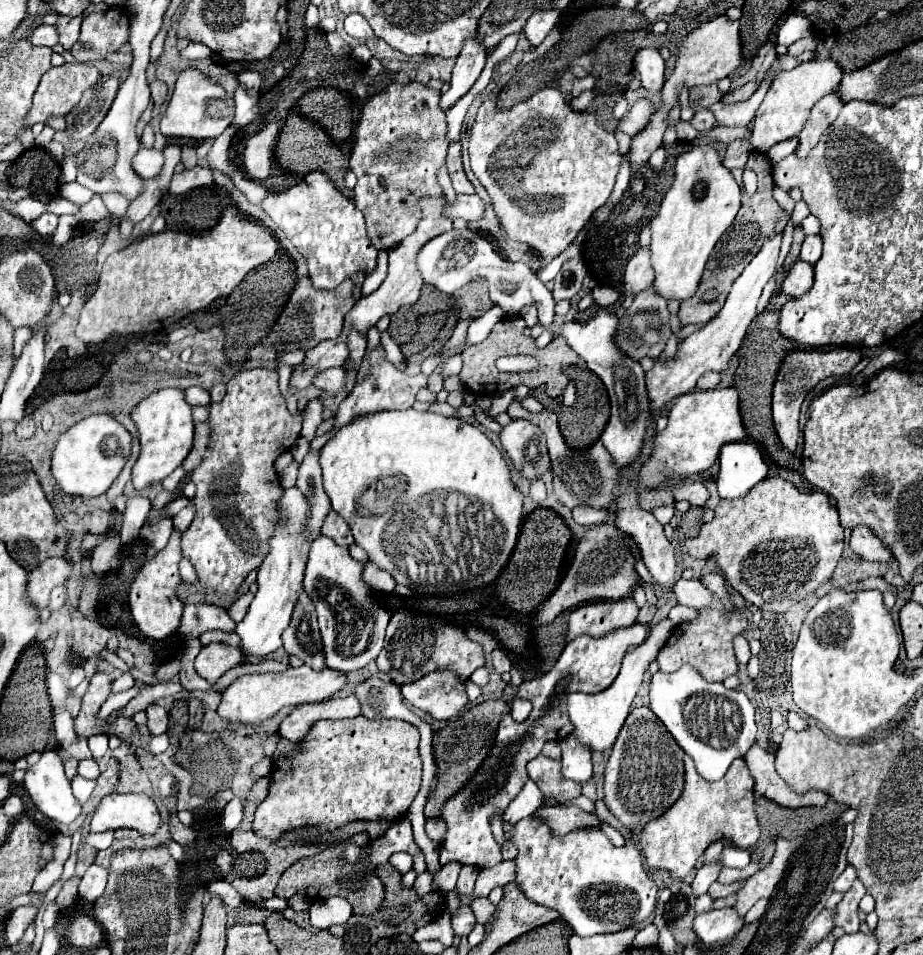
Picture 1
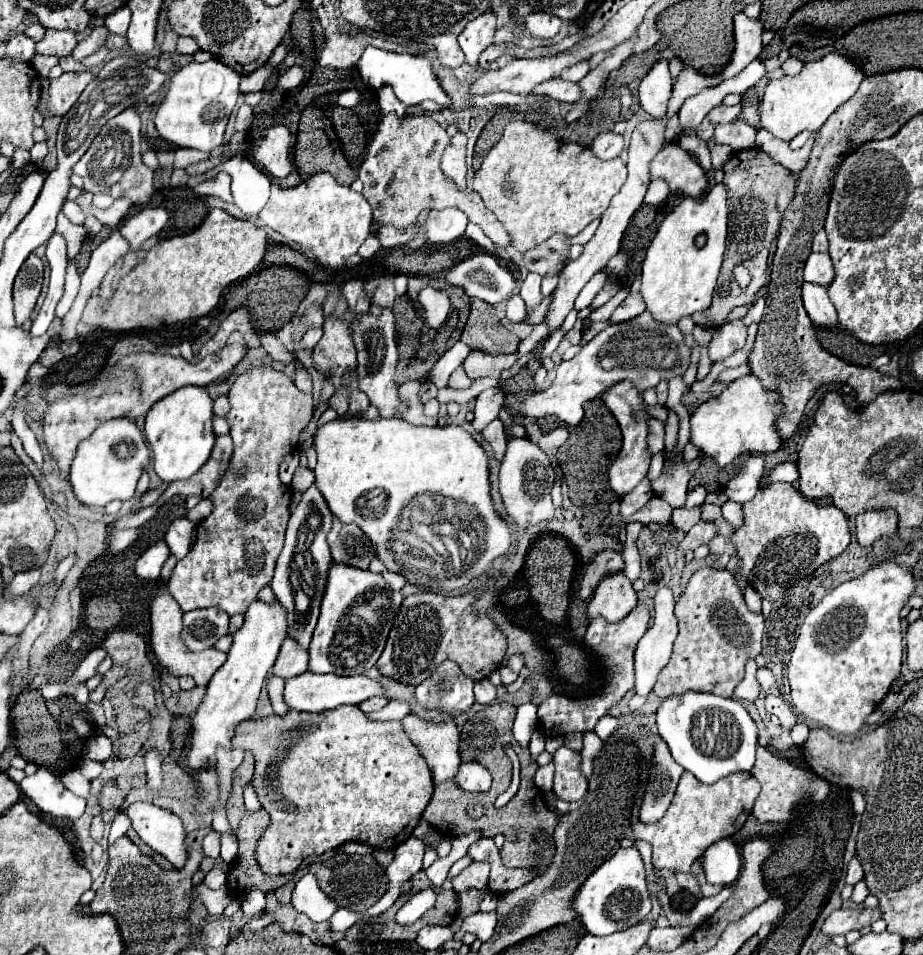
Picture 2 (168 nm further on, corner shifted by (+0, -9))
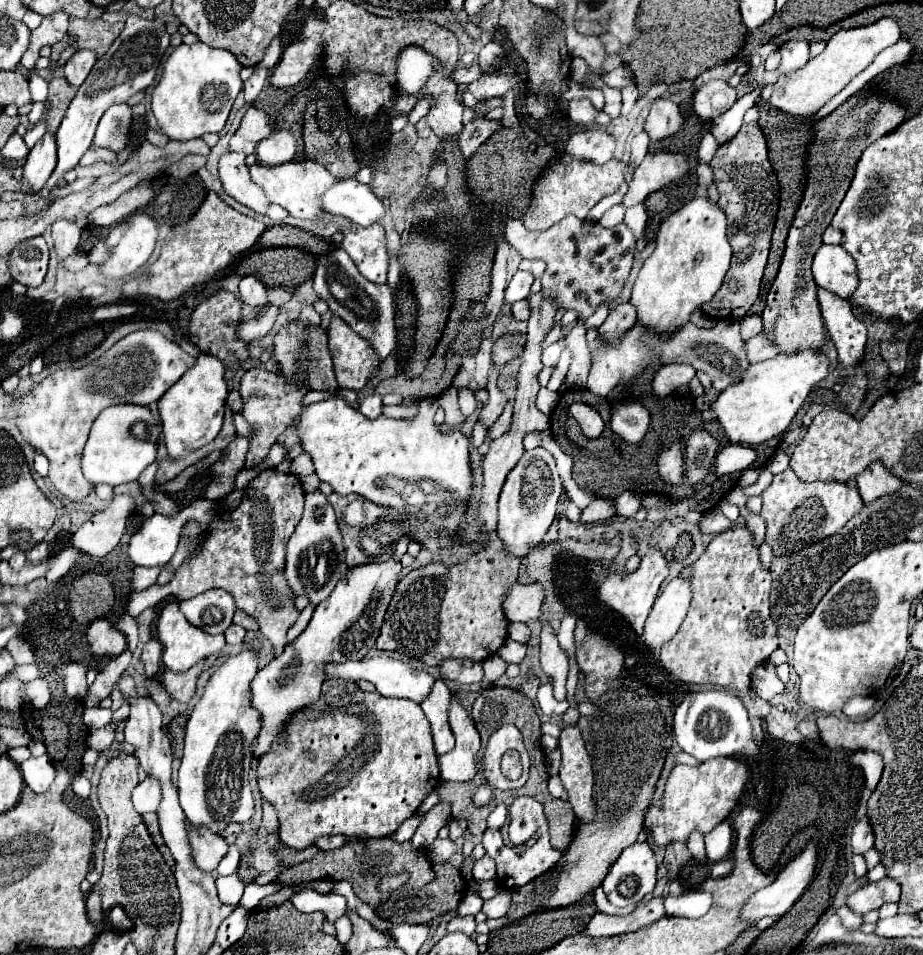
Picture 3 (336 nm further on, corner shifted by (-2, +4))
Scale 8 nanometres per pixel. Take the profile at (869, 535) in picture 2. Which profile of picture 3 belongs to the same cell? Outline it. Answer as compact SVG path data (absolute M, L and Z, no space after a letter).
M874 462L856 482L858 482L862 502L866 506L872 504L874 500L878 500L880 496L890 496L892 492L900 490L900 486L904 484L904 482L900 482L900 478L890 474L880 462Z

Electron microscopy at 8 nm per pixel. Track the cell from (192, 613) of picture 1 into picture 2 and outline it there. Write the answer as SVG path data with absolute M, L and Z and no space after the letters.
M218 607L184 613L184 643L192 651L204 651L228 633L228 615Z

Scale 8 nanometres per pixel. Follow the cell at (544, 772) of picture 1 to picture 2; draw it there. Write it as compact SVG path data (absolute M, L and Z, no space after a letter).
M560 747L554 753L556 759L556 777L554 777L554 793L572 803L580 801L588 789L588 779L580 771L580 753L568 747Z

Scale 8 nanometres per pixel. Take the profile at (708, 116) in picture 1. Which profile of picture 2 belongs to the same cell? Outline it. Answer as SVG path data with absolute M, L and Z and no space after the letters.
M732 121L726 125L716 125L714 129L714 143L718 145L730 145L734 151L752 149L756 143L757 129L744 123L744 121Z

